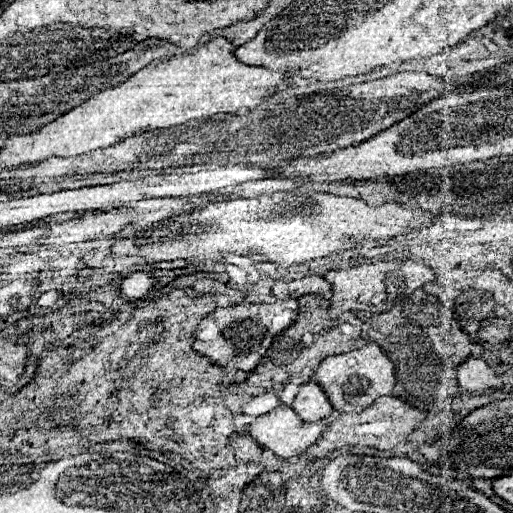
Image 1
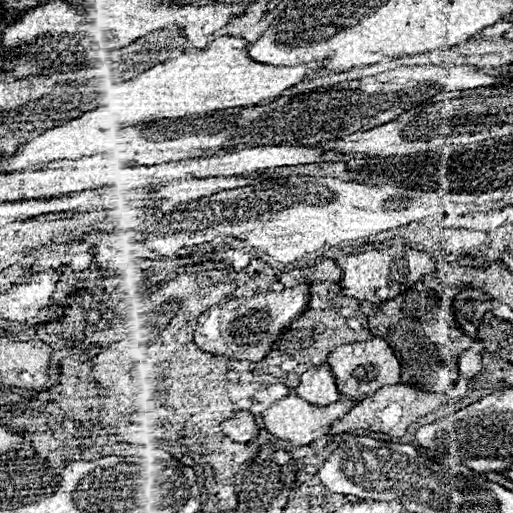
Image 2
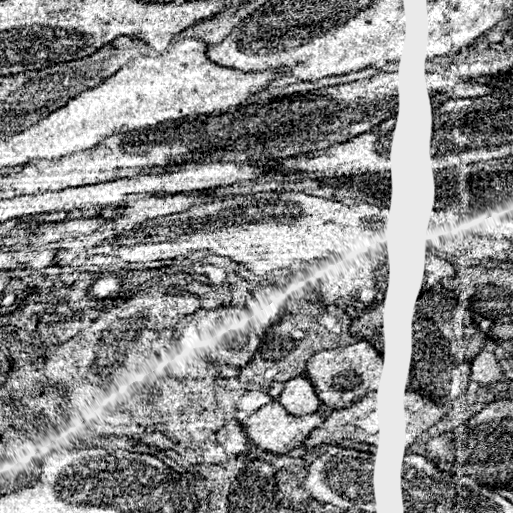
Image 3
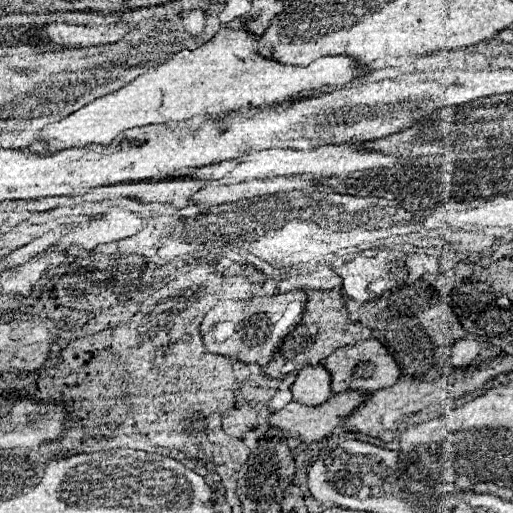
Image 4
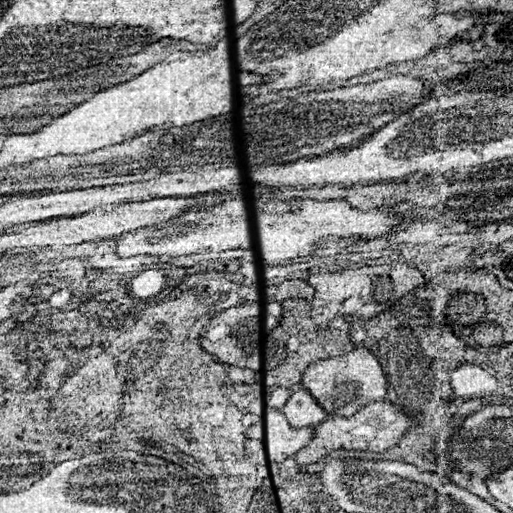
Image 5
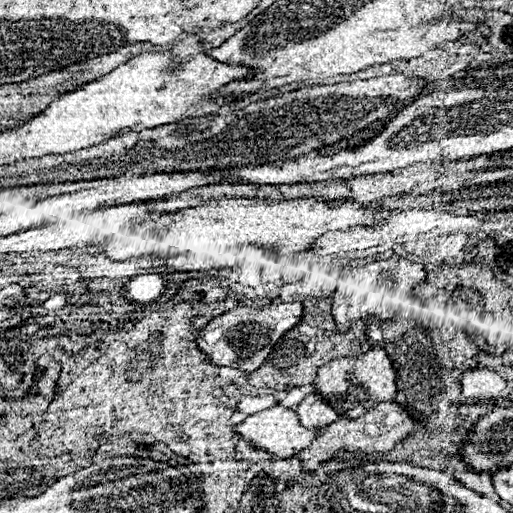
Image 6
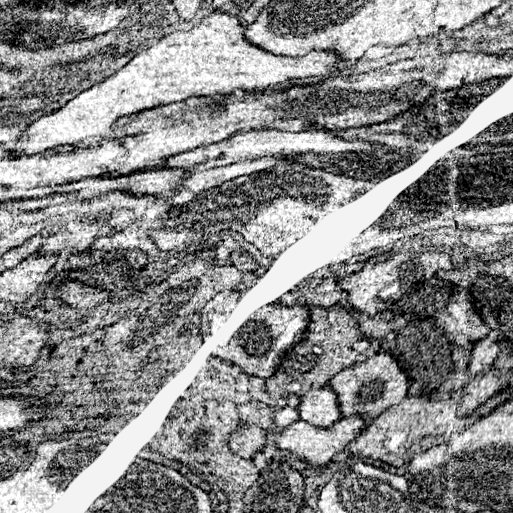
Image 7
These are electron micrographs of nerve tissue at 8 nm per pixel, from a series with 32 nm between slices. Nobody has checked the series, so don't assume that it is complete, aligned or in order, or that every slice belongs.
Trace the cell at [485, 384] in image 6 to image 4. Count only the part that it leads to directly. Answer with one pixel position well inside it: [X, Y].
[463, 352]

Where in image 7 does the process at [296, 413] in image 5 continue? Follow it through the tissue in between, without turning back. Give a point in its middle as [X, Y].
[321, 407]

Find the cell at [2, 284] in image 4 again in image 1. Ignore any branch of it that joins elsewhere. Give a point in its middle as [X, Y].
[3, 301]

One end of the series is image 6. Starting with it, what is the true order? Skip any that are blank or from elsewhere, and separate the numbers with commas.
6, 5, 1, 3, 2, 7, 4

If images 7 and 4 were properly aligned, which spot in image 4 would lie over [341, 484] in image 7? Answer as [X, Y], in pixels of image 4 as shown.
[330, 463]

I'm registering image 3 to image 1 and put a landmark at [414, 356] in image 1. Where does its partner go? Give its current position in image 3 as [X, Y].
[429, 354]

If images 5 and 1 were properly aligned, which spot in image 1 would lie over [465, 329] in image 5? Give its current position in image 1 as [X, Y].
[474, 327]

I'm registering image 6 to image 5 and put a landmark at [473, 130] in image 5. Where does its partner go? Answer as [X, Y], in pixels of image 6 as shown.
[475, 122]

